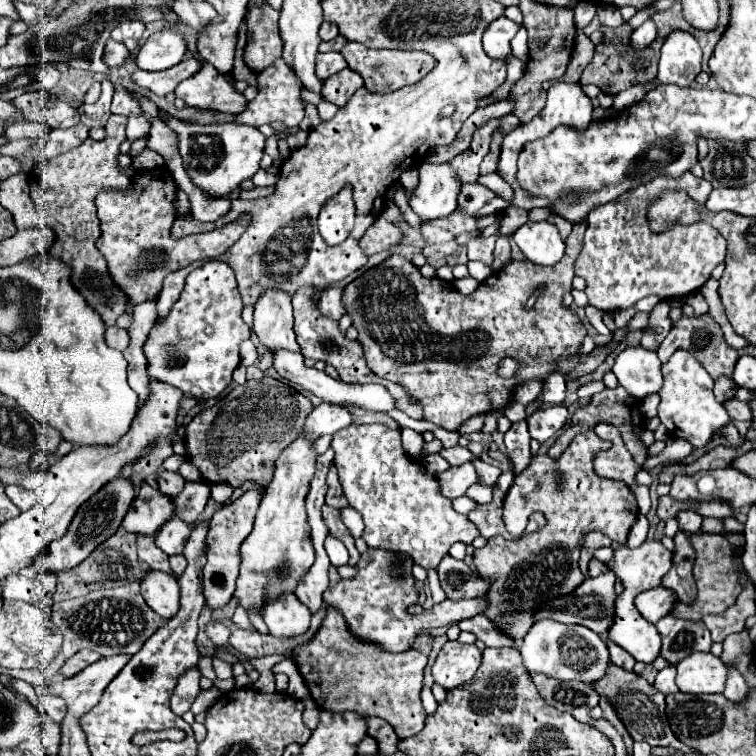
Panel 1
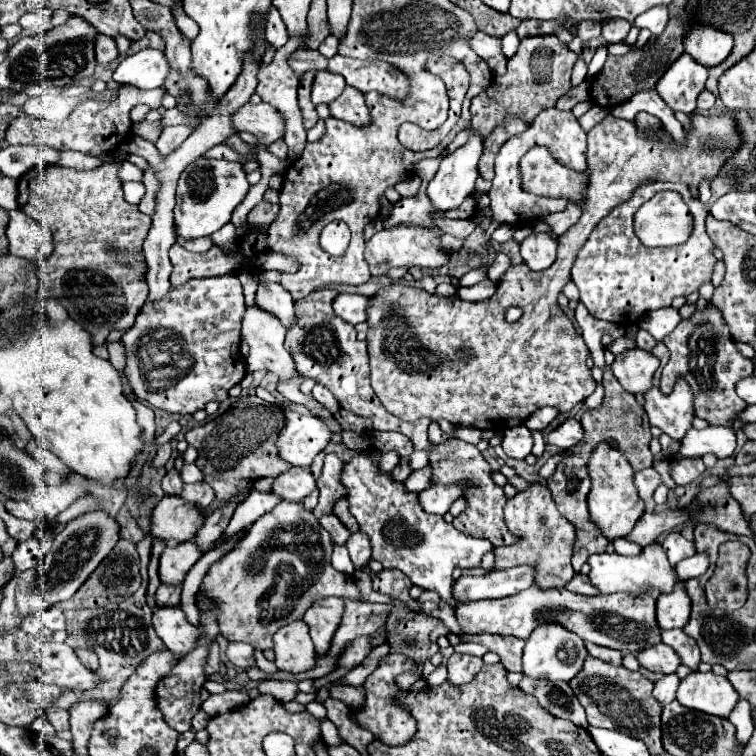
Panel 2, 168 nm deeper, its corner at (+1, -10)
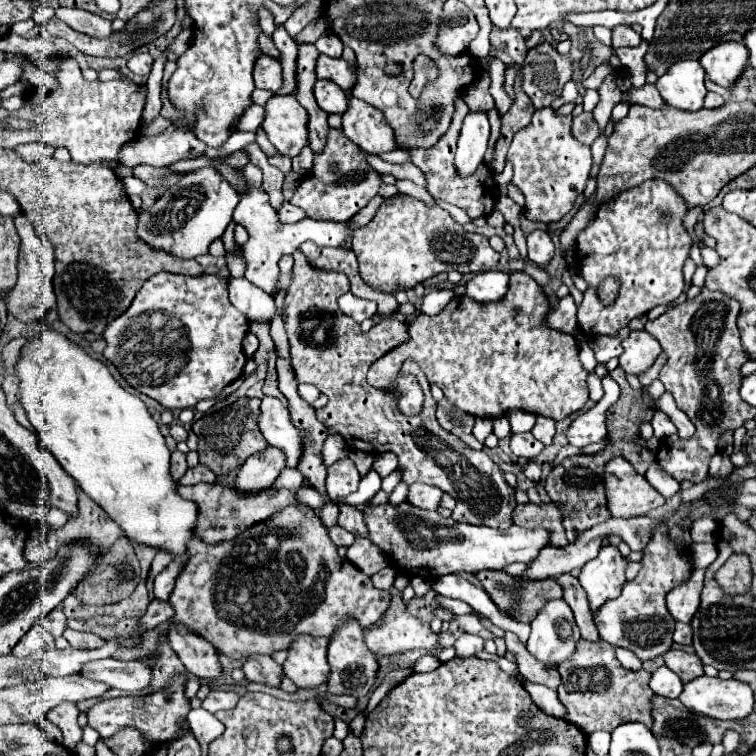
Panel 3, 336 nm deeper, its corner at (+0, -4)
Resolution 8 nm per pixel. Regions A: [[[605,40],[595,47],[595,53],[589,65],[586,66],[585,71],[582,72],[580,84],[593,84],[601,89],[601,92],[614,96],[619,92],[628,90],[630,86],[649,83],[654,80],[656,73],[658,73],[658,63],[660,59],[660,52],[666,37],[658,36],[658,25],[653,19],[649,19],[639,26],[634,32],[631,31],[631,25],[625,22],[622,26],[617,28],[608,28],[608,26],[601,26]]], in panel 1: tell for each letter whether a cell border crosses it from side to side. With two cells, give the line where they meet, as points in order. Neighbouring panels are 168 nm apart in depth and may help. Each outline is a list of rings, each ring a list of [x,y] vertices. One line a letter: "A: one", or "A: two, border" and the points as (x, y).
A: two, border (632, 32), (630, 34), (630, 46), (639, 49), (646, 47), (657, 34)

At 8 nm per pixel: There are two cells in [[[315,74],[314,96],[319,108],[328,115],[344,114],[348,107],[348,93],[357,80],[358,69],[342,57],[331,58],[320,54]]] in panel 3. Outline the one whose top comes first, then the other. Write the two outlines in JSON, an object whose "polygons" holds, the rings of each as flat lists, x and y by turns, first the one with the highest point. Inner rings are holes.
{"polygons":[[[320,54,315,66,316,79,331,80,349,93,357,80,358,69,349,65,342,57,331,58]],[[316,79,314,96,319,108,328,115,342,115,347,111,349,94,331,80]]]}

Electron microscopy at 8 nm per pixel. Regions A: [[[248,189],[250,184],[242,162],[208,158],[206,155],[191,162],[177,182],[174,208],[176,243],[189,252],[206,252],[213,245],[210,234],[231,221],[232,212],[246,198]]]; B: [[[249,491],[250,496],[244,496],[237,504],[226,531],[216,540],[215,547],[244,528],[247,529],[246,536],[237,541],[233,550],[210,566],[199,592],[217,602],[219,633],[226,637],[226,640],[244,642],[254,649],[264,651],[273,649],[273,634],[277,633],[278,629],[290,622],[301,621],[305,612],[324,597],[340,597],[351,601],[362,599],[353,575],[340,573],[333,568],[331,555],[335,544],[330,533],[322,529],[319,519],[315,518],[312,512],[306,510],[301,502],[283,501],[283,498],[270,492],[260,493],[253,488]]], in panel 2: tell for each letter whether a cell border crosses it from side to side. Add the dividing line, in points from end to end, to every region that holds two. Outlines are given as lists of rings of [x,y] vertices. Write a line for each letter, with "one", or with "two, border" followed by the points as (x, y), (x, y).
A: two, border (177, 230), (178, 234), (184, 239), (199, 236), (208, 237)
B: two, border (283, 501), (279, 501), (262, 514), (247, 529)

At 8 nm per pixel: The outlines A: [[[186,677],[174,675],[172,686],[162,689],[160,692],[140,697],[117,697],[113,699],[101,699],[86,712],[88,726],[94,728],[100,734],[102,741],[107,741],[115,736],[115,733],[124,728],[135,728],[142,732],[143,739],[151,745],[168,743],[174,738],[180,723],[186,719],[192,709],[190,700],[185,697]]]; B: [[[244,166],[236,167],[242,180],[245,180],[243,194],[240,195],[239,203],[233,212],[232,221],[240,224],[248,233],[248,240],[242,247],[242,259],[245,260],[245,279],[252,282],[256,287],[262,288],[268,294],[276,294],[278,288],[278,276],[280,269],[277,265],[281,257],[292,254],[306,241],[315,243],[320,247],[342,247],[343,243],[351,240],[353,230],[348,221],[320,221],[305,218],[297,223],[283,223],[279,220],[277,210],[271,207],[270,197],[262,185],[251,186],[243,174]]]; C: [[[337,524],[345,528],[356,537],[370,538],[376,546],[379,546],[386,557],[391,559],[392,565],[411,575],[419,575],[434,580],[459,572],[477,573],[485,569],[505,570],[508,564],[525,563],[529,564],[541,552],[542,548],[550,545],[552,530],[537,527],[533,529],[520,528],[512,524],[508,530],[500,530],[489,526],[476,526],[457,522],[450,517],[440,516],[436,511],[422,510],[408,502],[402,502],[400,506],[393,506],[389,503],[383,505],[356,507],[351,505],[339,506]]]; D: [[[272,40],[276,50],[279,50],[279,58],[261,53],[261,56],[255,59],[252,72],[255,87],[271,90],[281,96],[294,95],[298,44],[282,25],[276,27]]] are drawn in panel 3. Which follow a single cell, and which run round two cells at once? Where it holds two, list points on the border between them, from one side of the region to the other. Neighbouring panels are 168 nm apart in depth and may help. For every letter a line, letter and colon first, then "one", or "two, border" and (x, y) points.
A: one
B: one
C: two, border (363, 508), (361, 511), (369, 537)
D: two, border (278, 59), (281, 67), (281, 84), (277, 93)

